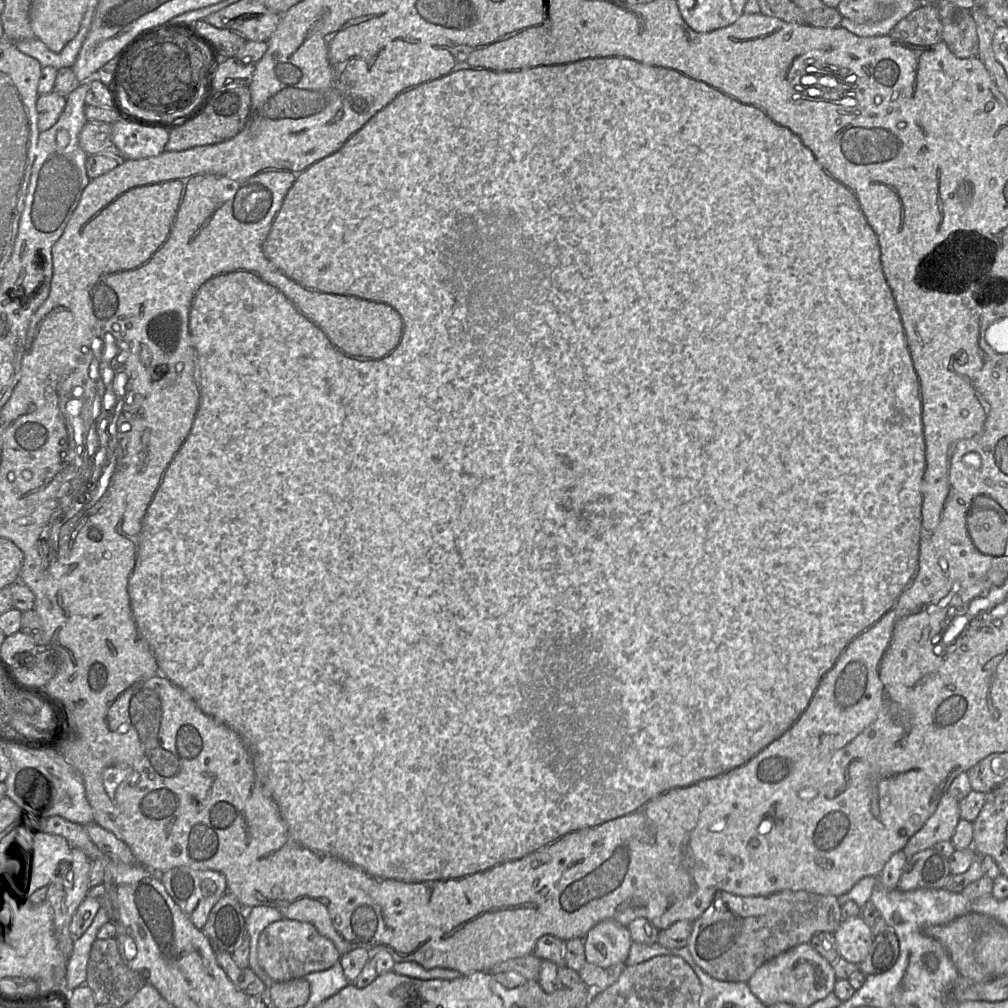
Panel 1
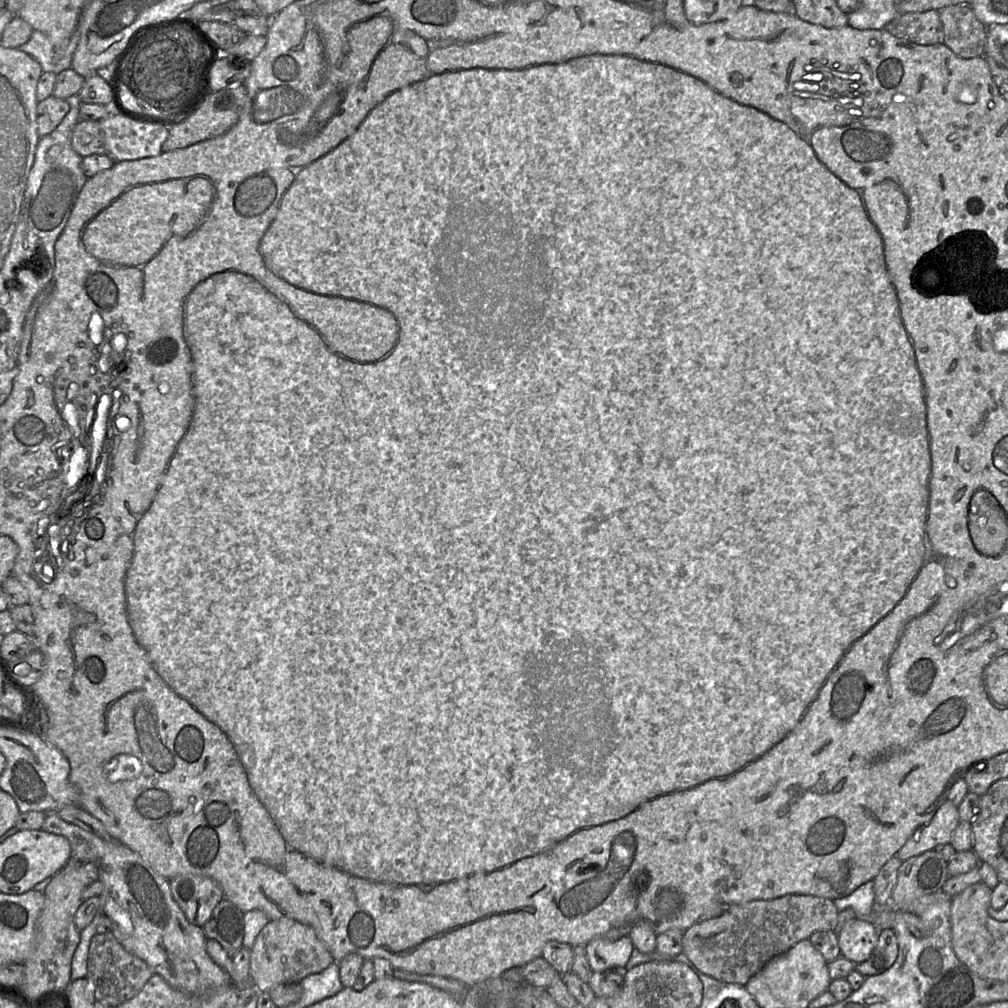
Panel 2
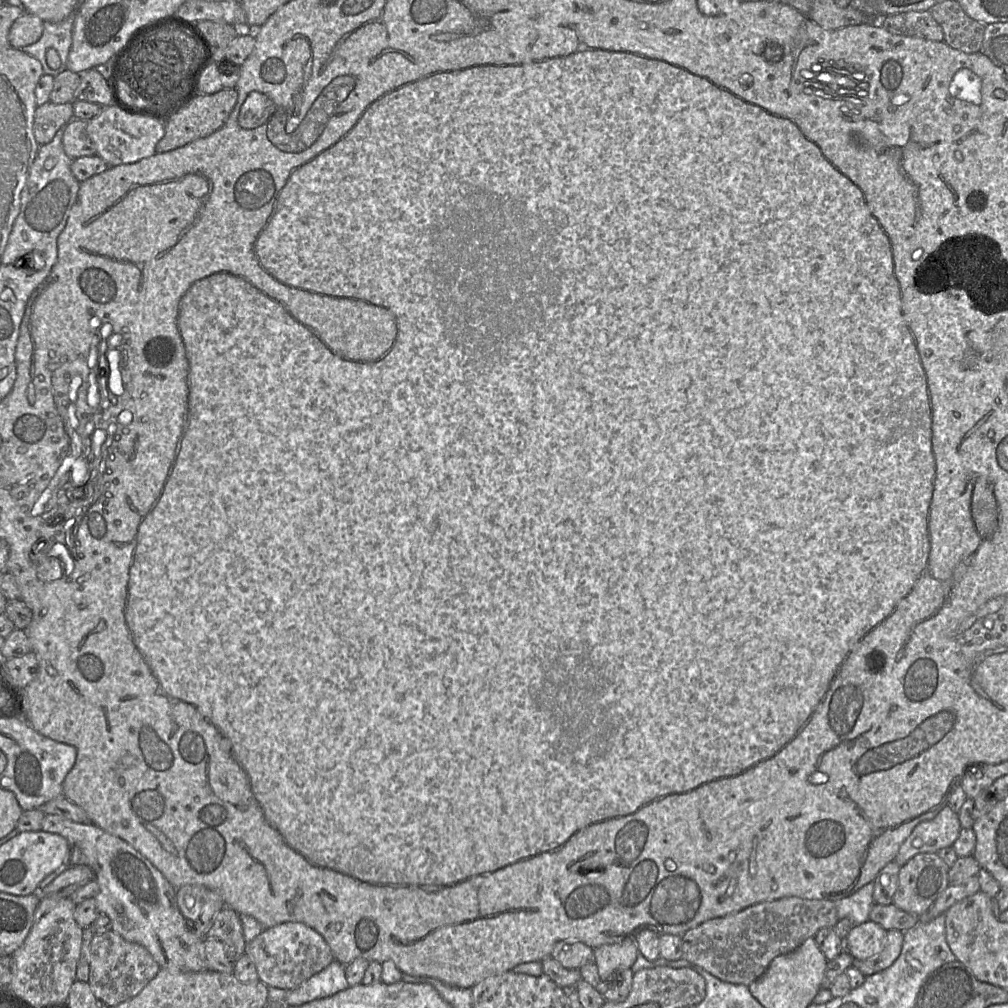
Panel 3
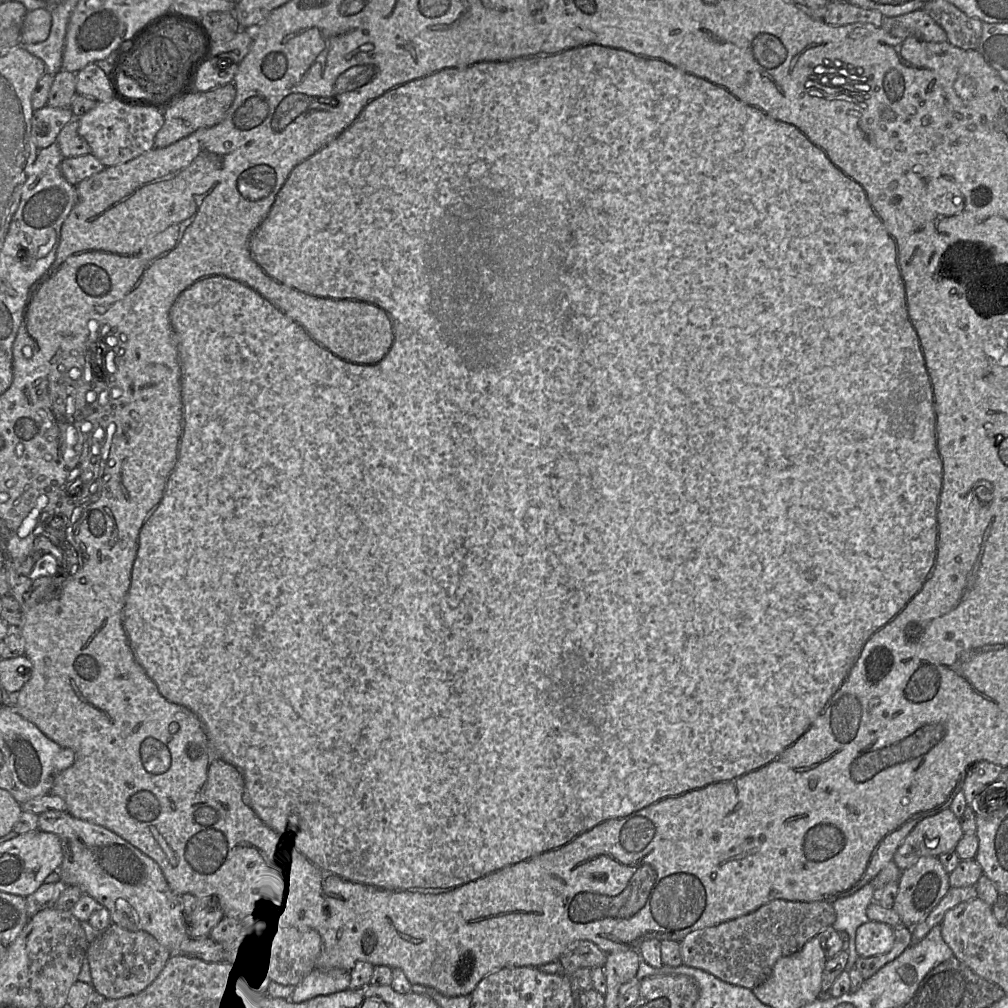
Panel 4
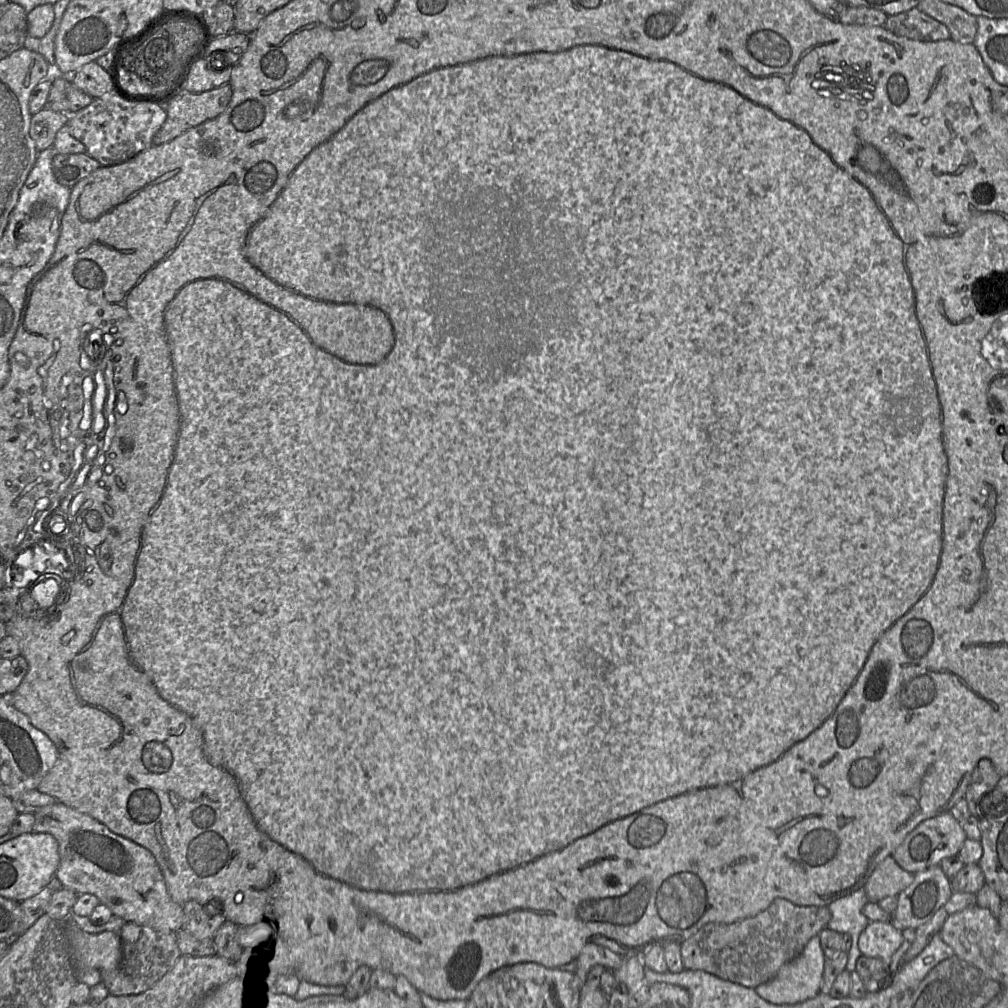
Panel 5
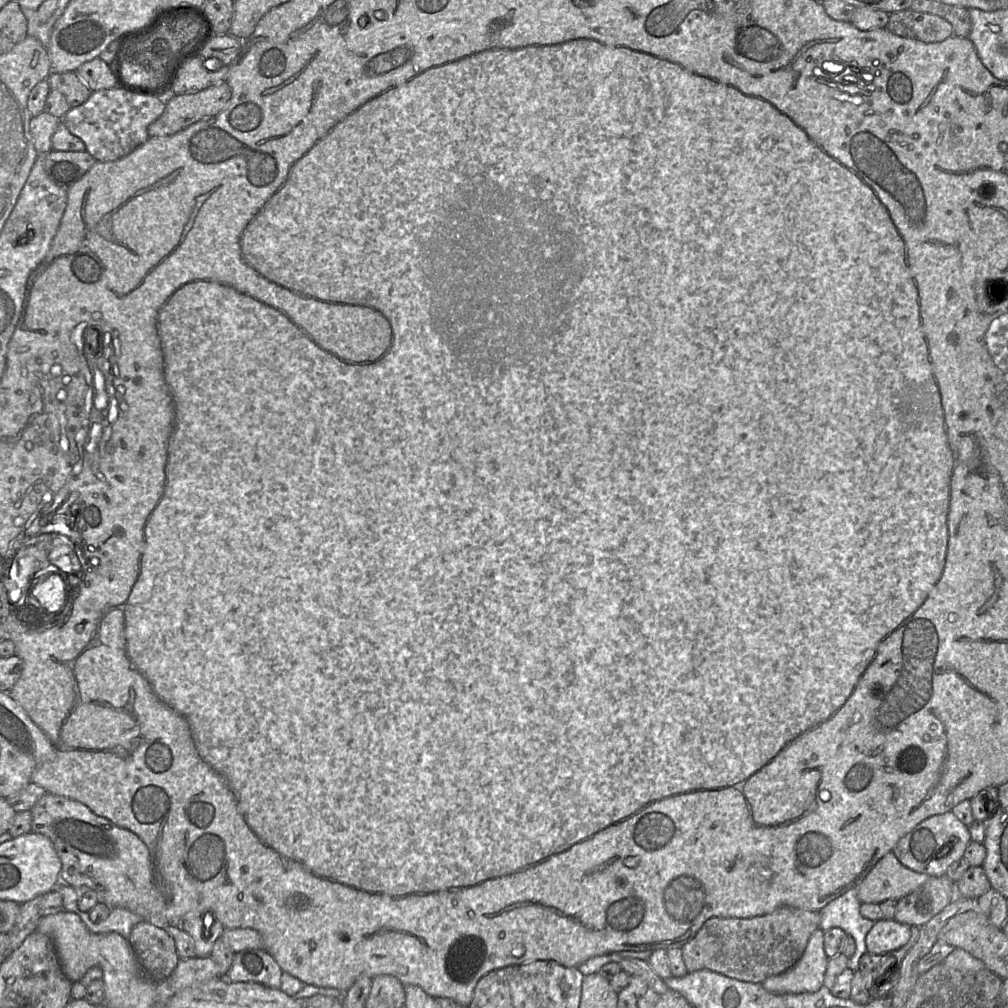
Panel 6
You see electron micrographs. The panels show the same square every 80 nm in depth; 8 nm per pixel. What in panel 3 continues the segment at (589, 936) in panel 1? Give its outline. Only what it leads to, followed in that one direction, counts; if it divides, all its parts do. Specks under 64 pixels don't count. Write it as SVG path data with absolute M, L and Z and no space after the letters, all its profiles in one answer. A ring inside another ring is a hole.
M633 938L593 949L594 963L598 968L600 979L604 982L617 970L631 969L638 956L638 949Z

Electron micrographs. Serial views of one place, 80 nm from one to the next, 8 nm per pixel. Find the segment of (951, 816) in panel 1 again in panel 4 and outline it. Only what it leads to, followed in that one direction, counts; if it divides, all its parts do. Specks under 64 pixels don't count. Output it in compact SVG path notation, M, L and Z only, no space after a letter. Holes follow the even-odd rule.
M945 809L920 821L899 846L893 861L901 871L906 870L921 857L938 857L955 850L963 834L960 819Z

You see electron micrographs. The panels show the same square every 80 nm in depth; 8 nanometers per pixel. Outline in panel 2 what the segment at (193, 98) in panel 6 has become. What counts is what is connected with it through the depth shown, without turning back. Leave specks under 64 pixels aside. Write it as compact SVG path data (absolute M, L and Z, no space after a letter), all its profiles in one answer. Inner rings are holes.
M244 86L227 87L216 92L210 91L185 119L169 127L169 135L162 144L162 151L185 148L226 133L238 122L245 99Z

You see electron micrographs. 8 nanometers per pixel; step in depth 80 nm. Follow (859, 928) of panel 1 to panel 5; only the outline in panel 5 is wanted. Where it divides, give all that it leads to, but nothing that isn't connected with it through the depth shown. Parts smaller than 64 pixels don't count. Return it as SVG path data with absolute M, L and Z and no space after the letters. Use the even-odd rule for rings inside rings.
M870 921L859 936L858 948L863 956L889 959L902 942L902 929L893 921Z

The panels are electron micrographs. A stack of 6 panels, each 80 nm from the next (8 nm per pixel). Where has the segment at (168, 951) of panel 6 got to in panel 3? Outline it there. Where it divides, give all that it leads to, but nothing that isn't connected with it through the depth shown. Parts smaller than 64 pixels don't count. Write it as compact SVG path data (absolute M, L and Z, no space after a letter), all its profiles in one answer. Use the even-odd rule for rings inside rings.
M113 930L93 935L89 953L88 983L96 999L108 1007L116 1006L138 995L155 978L160 968L145 947L126 941Z

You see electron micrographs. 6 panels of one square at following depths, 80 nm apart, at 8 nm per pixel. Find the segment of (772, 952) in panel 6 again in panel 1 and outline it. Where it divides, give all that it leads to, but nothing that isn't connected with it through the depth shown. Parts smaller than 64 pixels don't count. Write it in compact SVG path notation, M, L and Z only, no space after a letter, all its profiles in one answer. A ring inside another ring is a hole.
M784 890L769 896L739 896L718 892L709 909L693 922L687 947L695 963L711 977L721 981L748 982L764 963L800 944L809 943L817 933L834 933L840 923L841 906L836 896L804 890Z

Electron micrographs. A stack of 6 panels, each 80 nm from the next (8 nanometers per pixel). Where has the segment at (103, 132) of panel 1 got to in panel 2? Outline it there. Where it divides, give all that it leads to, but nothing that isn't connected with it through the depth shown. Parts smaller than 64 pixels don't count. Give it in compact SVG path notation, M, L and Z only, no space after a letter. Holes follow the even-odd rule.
M79 120L73 130L71 144L82 157L107 153L104 133L98 121Z

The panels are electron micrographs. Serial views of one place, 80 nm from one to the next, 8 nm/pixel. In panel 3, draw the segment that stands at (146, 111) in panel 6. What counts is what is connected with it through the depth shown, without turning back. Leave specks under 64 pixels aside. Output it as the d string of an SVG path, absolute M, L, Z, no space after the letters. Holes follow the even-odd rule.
M115 103L102 107L100 113L87 121L87 134L96 154L109 166L129 164L156 153L156 145L165 134L167 120L151 114L135 114Z

